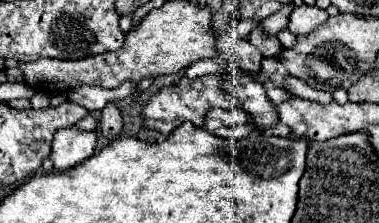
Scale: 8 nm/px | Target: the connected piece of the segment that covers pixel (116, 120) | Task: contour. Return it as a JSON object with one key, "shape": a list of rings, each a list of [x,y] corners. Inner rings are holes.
{"shape":[[[110,102],[104,110],[102,110],[102,118],[98,122],[98,130],[108,138],[118,138],[120,132],[122,132],[122,116],[120,116],[120,110],[116,108],[114,102]]]}

